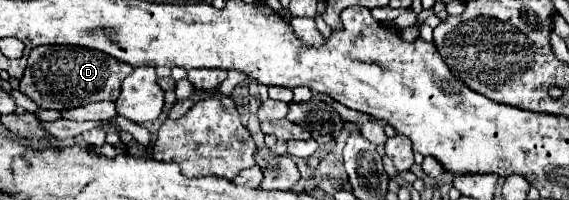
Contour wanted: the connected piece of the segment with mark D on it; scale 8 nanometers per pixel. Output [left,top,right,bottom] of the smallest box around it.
[20,46,132,108]

